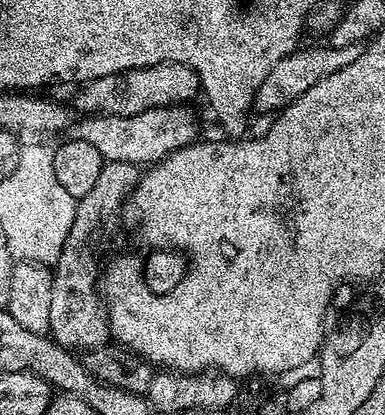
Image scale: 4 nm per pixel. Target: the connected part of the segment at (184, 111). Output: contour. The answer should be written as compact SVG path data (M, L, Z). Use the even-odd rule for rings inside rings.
M191 105L163 106L150 108L146 112L138 112L134 116L110 116L98 114L84 116L73 121L66 134L69 139L84 140L91 144L104 158L105 163L112 162L144 162L151 164L161 162L166 156L186 148L197 141L200 126L196 123L196 114Z

